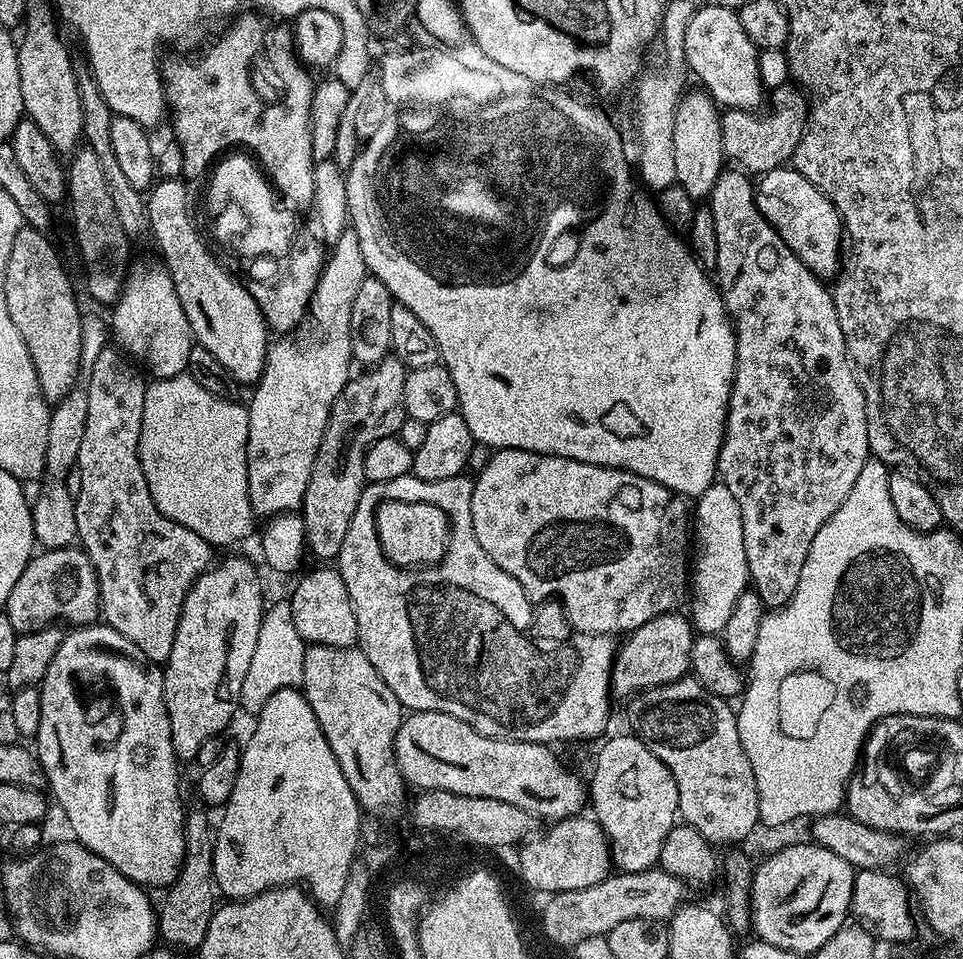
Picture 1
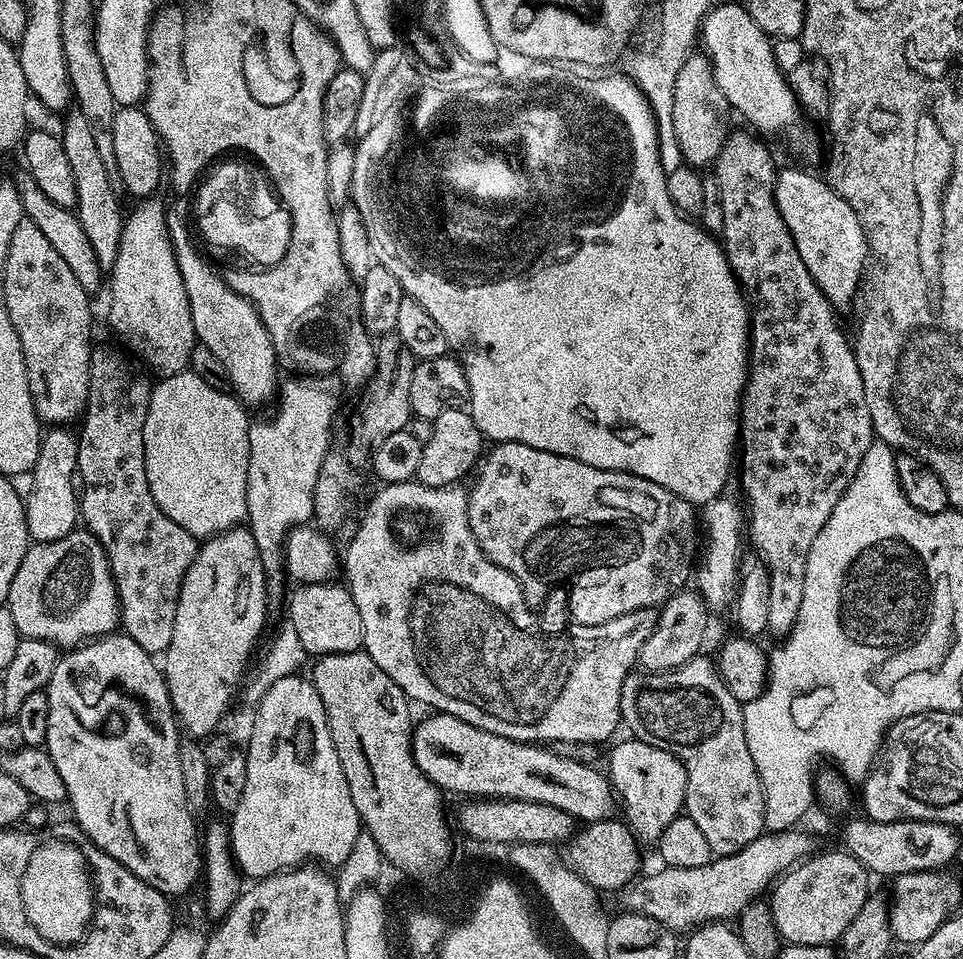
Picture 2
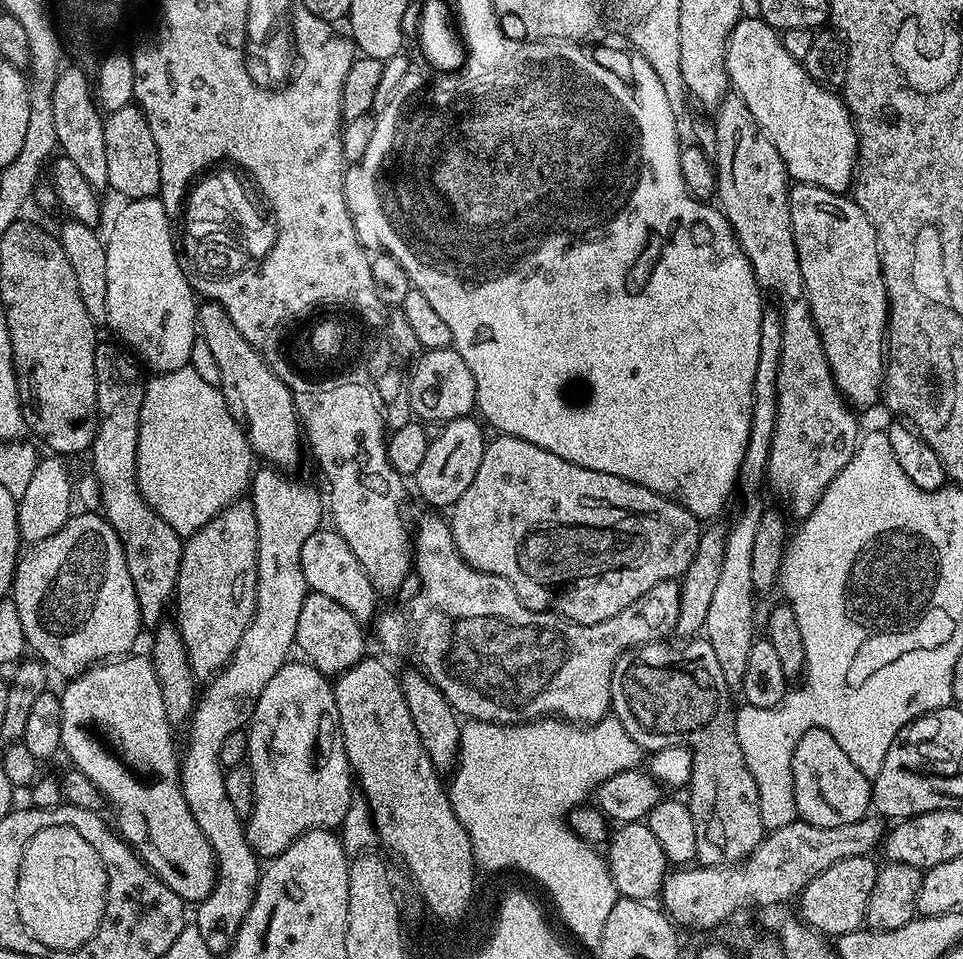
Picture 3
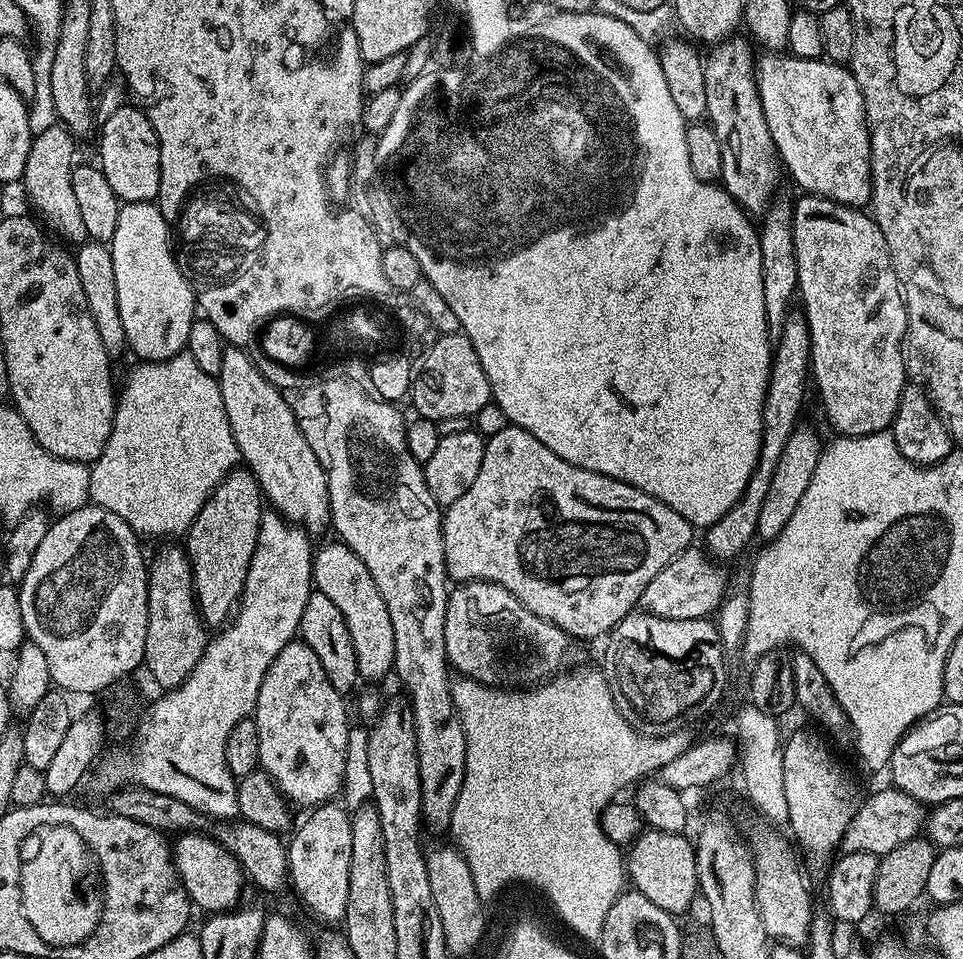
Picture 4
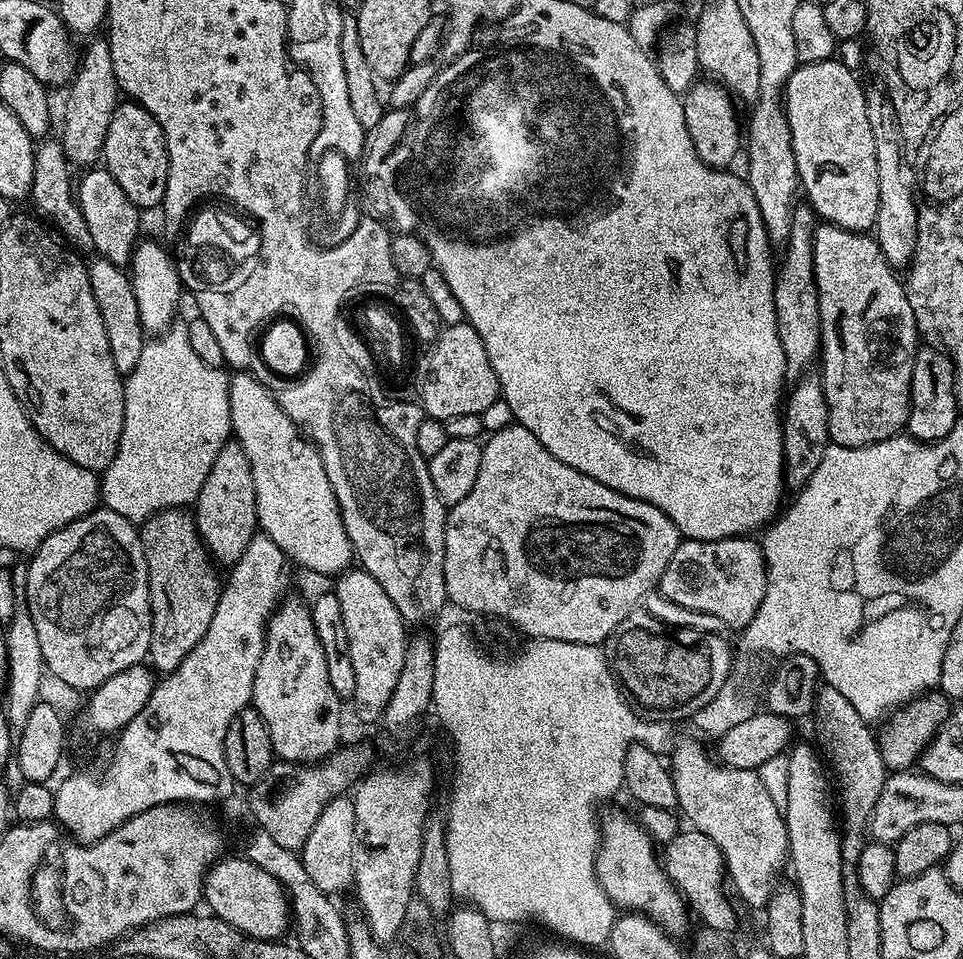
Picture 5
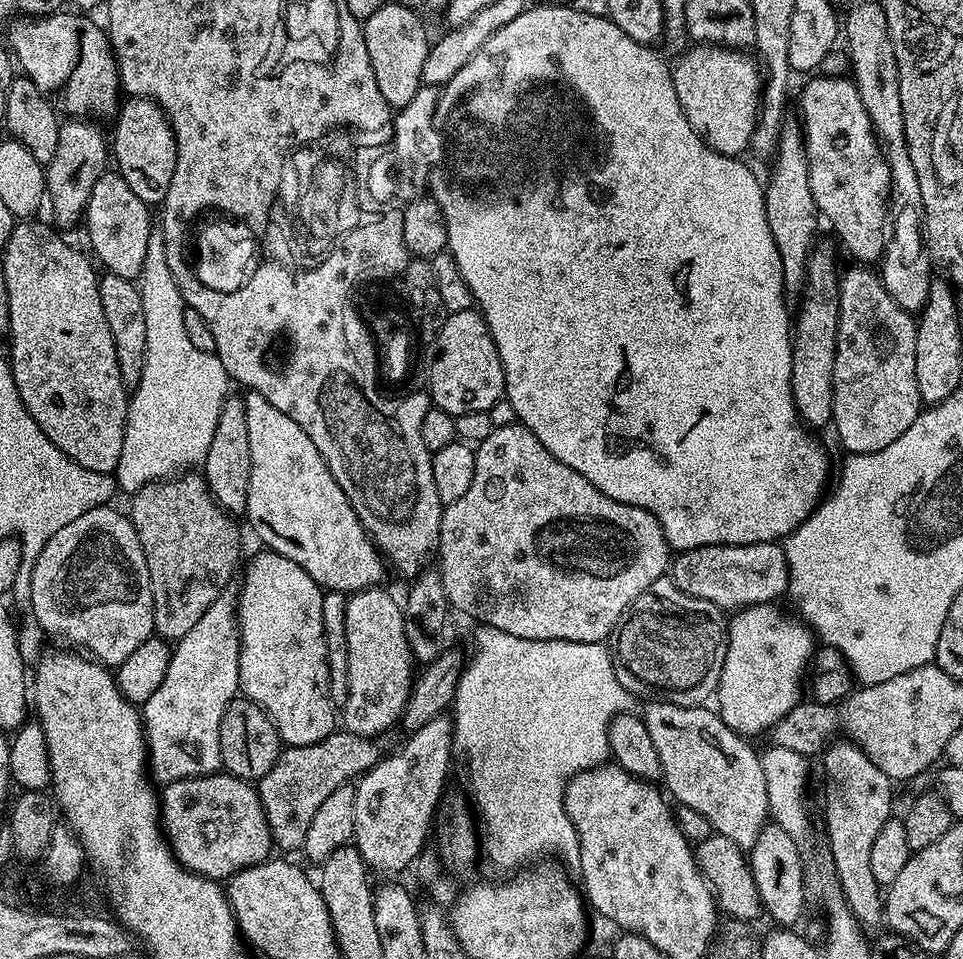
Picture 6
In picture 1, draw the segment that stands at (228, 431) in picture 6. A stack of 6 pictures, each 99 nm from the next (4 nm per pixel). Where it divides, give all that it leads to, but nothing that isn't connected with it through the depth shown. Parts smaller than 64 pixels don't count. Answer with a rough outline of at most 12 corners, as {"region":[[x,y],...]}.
{"region":[[244,556],[186,594],[162,668],[177,761],[240,708],[266,601]]}

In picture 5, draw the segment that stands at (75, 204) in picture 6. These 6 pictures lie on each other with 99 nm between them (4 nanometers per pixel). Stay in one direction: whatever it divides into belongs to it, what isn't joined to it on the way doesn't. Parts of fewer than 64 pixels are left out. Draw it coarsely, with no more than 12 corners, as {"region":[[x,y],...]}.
{"region":[[107,39],[82,48],[64,100],[69,165],[95,165],[122,93]]}

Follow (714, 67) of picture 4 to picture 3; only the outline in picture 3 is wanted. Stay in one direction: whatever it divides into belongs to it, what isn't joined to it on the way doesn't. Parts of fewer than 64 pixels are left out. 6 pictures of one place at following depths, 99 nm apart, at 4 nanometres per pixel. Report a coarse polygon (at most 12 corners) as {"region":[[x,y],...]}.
{"region":[[741,96],[714,116],[718,207],[782,318],[766,484],[803,518],[862,428],[834,382],[790,177]]}

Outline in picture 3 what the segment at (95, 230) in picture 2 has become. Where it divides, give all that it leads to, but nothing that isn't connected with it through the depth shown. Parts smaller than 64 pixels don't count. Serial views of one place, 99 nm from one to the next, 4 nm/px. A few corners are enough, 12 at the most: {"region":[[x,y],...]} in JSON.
{"region":[[80,68],[56,80],[59,151],[97,190],[108,188],[104,121]]}

